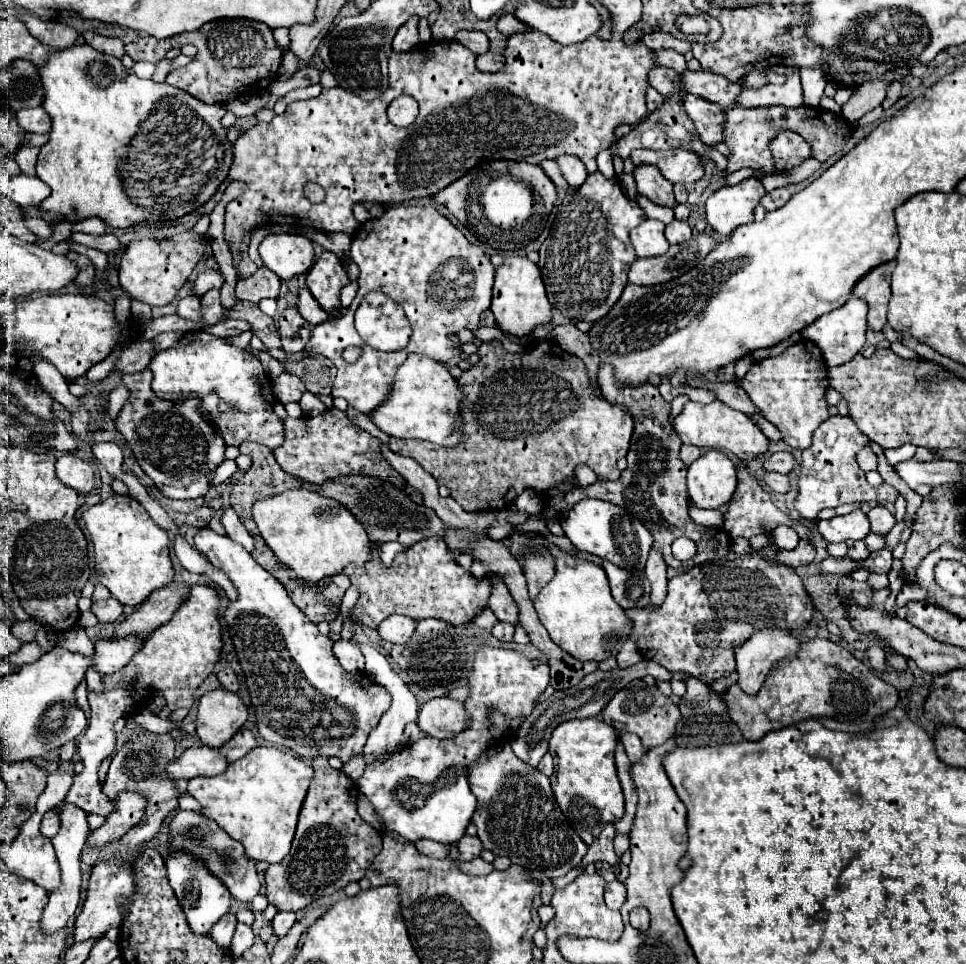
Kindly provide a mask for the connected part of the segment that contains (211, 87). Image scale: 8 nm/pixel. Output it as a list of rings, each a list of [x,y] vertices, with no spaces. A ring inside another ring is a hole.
[[[217,19],[205,23],[201,29],[191,33],[181,33],[163,41],[155,37],[139,37],[137,41],[125,45],[125,53],[133,61],[161,61],[169,49],[193,43],[199,49],[199,59],[179,67],[167,75],[167,83],[187,91],[189,95],[201,99],[203,103],[229,103],[241,95],[251,97],[269,89],[277,77],[277,69],[283,61],[285,49],[275,43],[269,25],[251,19]]]

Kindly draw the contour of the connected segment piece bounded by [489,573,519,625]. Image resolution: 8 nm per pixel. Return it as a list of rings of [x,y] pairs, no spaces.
[[[489,573],[489,579],[493,581],[493,595],[489,599],[489,607],[491,611],[495,613],[495,617],[499,621],[505,621],[505,623],[511,623],[511,625],[517,625],[519,623],[519,609],[509,593],[509,589],[503,585],[503,581],[495,575]]]

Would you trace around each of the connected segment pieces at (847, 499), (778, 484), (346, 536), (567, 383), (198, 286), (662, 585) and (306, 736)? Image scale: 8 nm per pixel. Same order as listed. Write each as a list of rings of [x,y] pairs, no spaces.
[[[829,417],[819,425],[813,433],[813,445],[803,451],[803,471],[799,477],[799,497],[795,501],[795,509],[805,519],[815,519],[817,513],[825,507],[837,507],[841,503],[895,503],[897,489],[883,483],[879,487],[871,487],[865,479],[865,471],[857,465],[857,453],[869,443],[869,439],[857,429],[857,425],[849,417]]]
[[[765,473],[763,477],[763,483],[767,487],[771,487],[773,491],[777,493],[787,493],[787,475],[781,475],[781,473]]]
[[[291,489],[253,505],[253,519],[277,559],[303,581],[317,583],[343,573],[349,563],[363,565],[371,559],[371,541],[365,527],[339,501],[311,489]]]
[[[547,339],[519,355],[507,353],[499,341],[483,343],[477,353],[481,355],[479,365],[457,379],[465,397],[459,421],[463,443],[459,447],[446,448],[427,441],[397,443],[397,439],[391,439],[391,451],[415,459],[439,485],[449,487],[451,497],[471,513],[511,507],[523,489],[545,491],[573,477],[577,465],[589,465],[599,479],[619,479],[617,459],[629,451],[633,417],[625,407],[609,405],[609,401],[597,393],[599,387],[591,383],[587,367],[579,357],[565,353],[555,341]]]
[[[203,271],[197,281],[195,281],[195,295],[201,297],[205,295],[209,289],[221,289],[225,283],[225,277],[221,273],[215,271]]]
[[[651,549],[647,565],[645,565],[645,575],[651,581],[651,605],[661,605],[667,593],[667,565],[663,561],[663,555],[657,549]]]
[[[199,527],[195,533],[195,549],[203,553],[217,569],[227,573],[235,587],[239,589],[239,599],[231,601],[225,611],[225,621],[229,625],[233,645],[239,657],[239,663],[245,673],[245,683],[255,705],[255,717],[259,733],[265,741],[283,745],[299,757],[339,757],[347,763],[353,755],[363,751],[363,745],[373,727],[377,727],[381,715],[391,705],[391,695],[385,687],[371,681],[367,675],[347,673],[333,655],[331,639],[321,635],[317,625],[311,623],[301,609],[289,599],[285,587],[265,571],[245,547],[227,535],[217,535],[209,527]]]

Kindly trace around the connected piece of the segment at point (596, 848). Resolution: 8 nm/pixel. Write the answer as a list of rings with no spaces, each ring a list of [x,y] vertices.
[[[605,825],[601,837],[589,847],[587,855],[583,857],[585,863],[595,863],[595,861],[605,861],[609,865],[619,865],[619,857],[615,855],[613,849],[613,837],[615,837],[615,827],[613,825]]]

